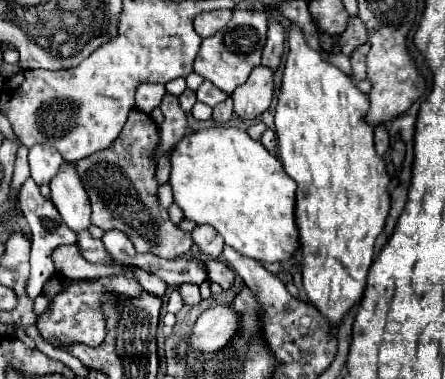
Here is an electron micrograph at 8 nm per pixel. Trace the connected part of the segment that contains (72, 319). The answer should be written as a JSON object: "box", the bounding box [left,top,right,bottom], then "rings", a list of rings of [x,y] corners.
{"box":[37,271,143,347],"rings":[[[131,271],[117,273],[111,277],[101,277],[101,279],[81,279],[69,283],[61,293],[57,293],[51,301],[51,309],[47,309],[39,319],[37,319],[37,331],[39,335],[51,343],[53,347],[65,347],[73,343],[83,343],[89,347],[97,347],[105,341],[107,327],[105,327],[105,315],[101,311],[101,293],[113,293],[117,297],[139,297],[143,293],[143,287],[139,281],[133,277]]]}

